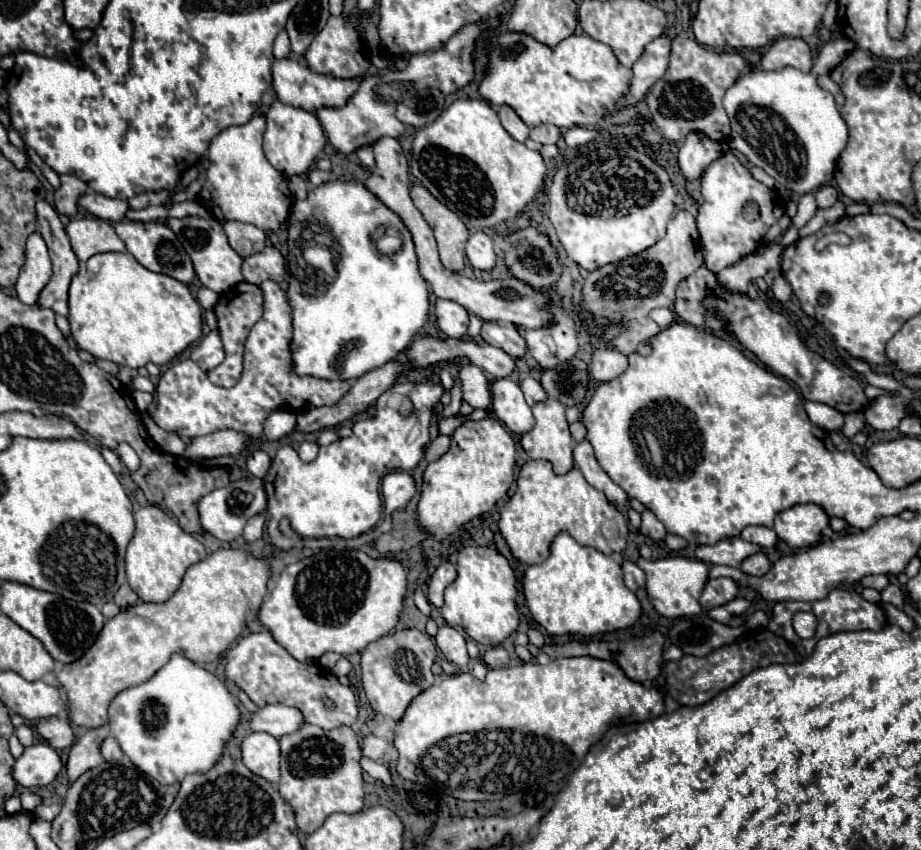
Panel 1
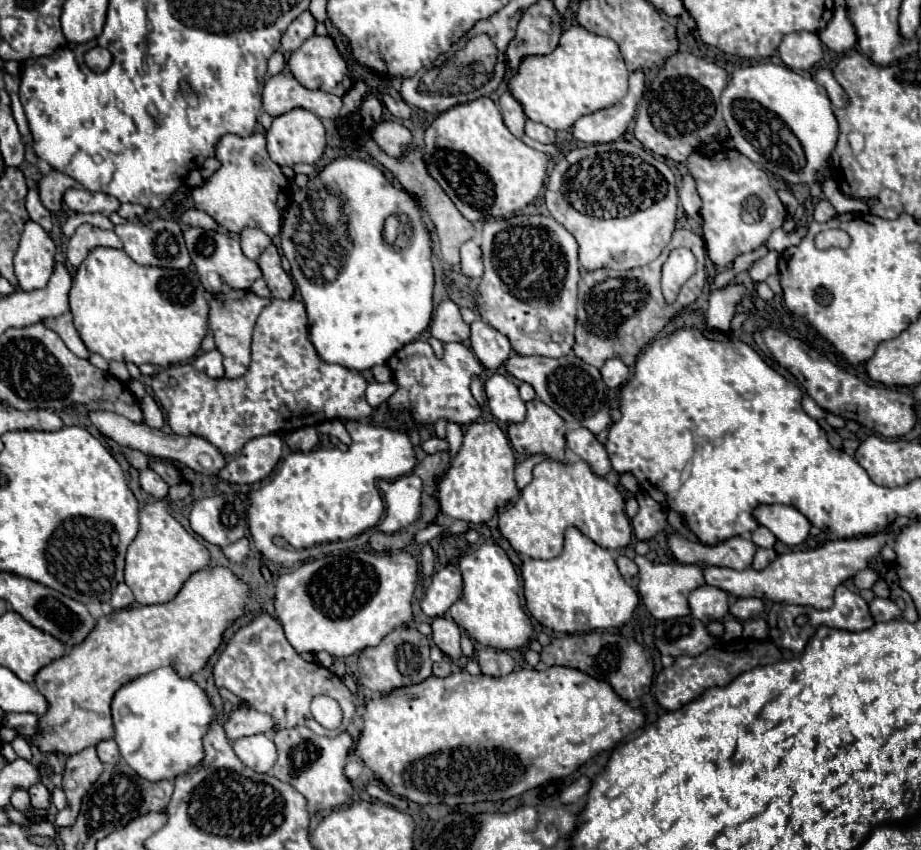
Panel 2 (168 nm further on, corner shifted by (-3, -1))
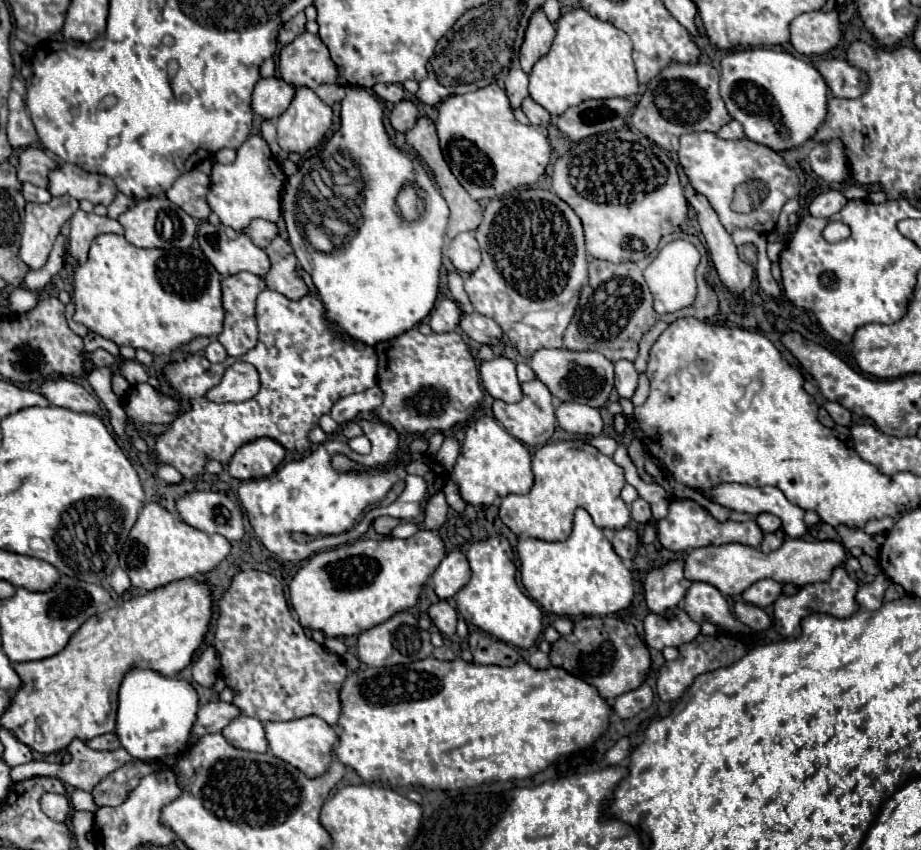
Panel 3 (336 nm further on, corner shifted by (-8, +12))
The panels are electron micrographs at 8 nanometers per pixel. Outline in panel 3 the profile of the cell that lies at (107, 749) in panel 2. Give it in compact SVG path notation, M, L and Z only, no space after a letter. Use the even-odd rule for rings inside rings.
M104 733L104 735L90 739L86 745L92 747L92 749L98 749L98 751L114 751L114 749L120 747L120 741L114 733Z

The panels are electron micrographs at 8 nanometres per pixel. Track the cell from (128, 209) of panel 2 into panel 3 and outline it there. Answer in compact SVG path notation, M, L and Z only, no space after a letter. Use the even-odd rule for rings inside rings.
M118 193L116 199L108 205L108 215L110 215L112 219L116 219L120 213L128 211L132 205L134 205L134 199L132 199L132 197L128 197L128 195L124 195L124 193Z

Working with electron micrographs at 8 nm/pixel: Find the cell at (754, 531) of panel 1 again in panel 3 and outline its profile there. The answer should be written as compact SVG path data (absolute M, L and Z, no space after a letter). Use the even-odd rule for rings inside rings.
M760 513L760 515L756 517L756 523L758 523L758 527L760 527L764 533L774 533L774 531L778 531L780 525L782 525L782 521L780 521L776 515L772 515L772 513Z

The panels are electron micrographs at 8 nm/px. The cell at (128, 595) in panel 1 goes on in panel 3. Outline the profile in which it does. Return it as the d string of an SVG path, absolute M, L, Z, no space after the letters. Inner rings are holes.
M116 569L116 573L112 573L112 577L108 579L108 583L110 583L110 587L118 593L118 595L124 595L128 589L130 589L130 577L128 577L128 573L124 571L124 569Z

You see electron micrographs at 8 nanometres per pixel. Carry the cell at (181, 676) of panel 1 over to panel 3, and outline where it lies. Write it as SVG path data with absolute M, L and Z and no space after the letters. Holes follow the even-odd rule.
M130 669L120 685L116 735L134 759L162 759L190 749L192 727L198 715L196 689L178 677L166 677L152 669Z

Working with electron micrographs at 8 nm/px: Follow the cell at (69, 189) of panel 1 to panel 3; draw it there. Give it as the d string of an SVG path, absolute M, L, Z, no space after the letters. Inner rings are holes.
M28 147L20 153L20 165L18 165L18 177L20 181L28 181L36 187L48 187L50 185L50 171L58 169L58 161L50 157L42 149Z

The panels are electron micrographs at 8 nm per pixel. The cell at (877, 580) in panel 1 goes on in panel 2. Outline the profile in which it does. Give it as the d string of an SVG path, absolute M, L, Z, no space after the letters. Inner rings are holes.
M867 568L867 570L861 570L859 574L855 574L853 576L853 584L861 590L861 588L871 588L875 582L877 582L877 574L871 570L871 568Z

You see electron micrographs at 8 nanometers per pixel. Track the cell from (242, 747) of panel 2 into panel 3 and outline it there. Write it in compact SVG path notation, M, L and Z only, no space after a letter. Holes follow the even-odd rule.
M240 715L236 721L232 721L232 725L222 729L222 735L226 737L228 743L232 743L238 749L254 751L254 753L266 753L268 751L264 725L254 717Z

